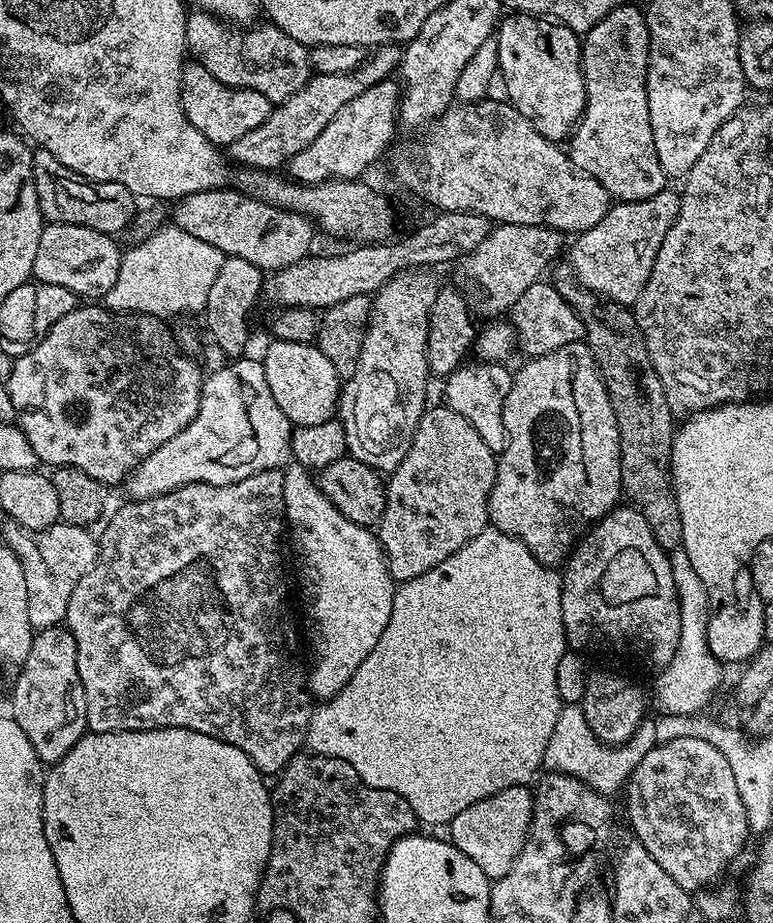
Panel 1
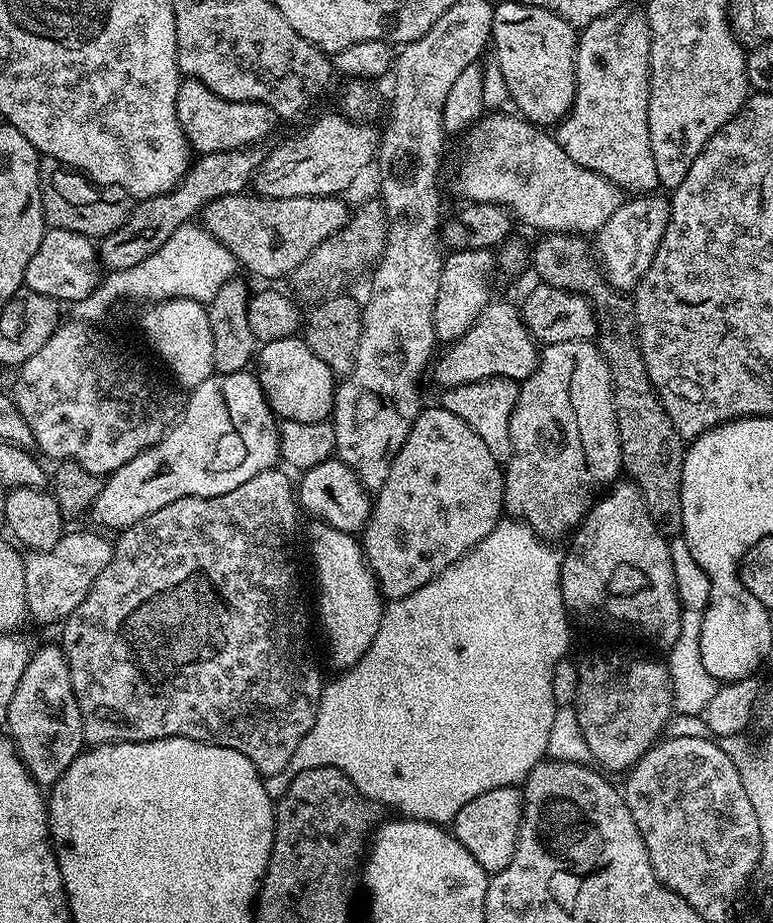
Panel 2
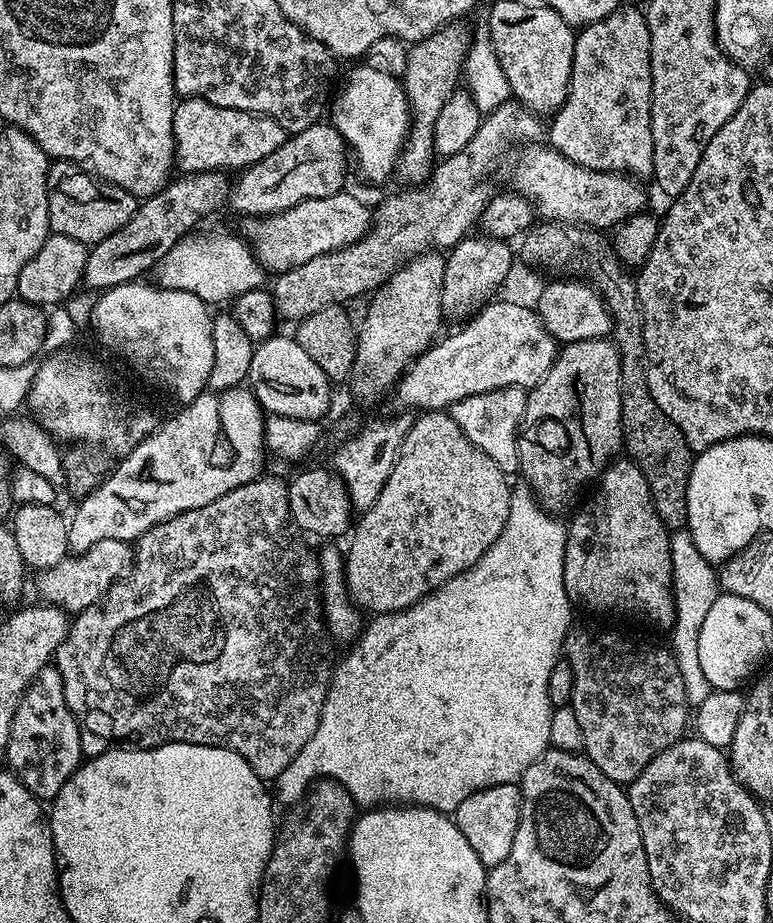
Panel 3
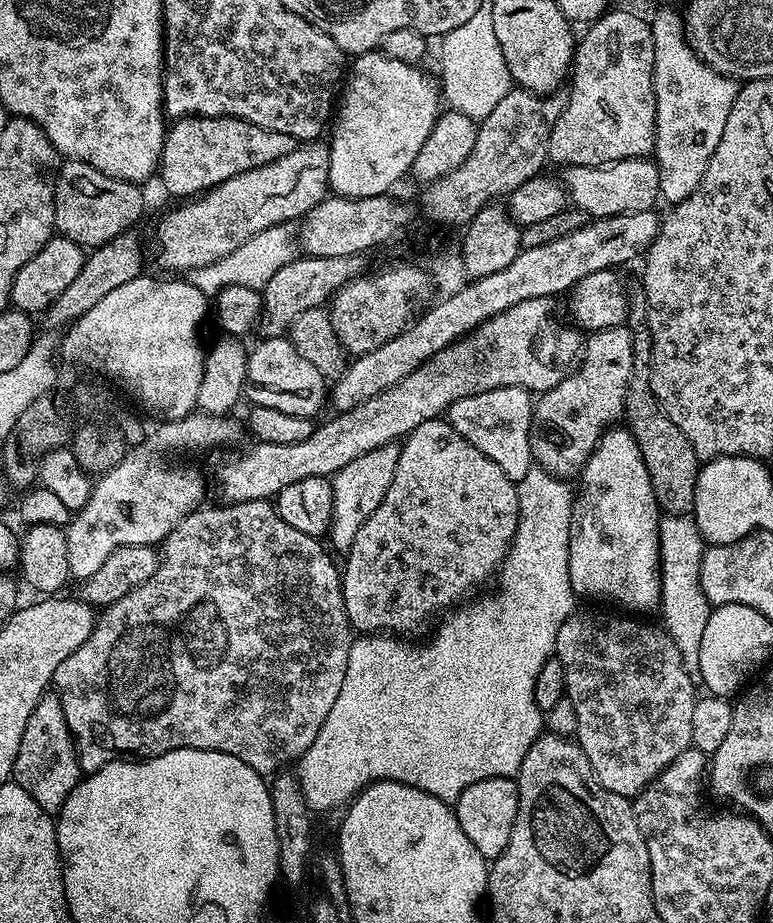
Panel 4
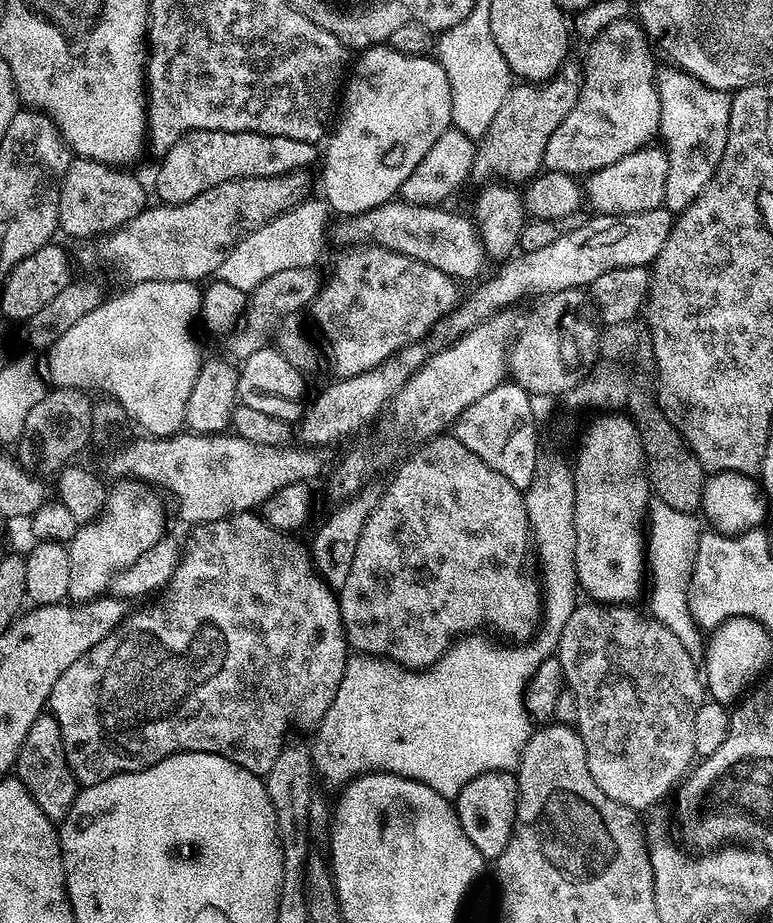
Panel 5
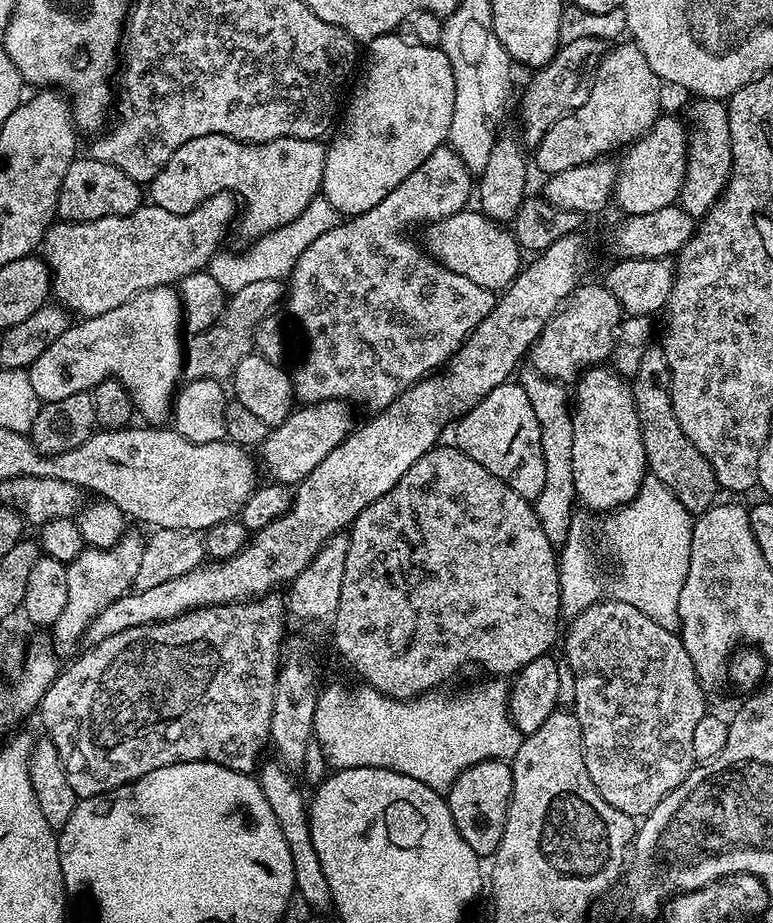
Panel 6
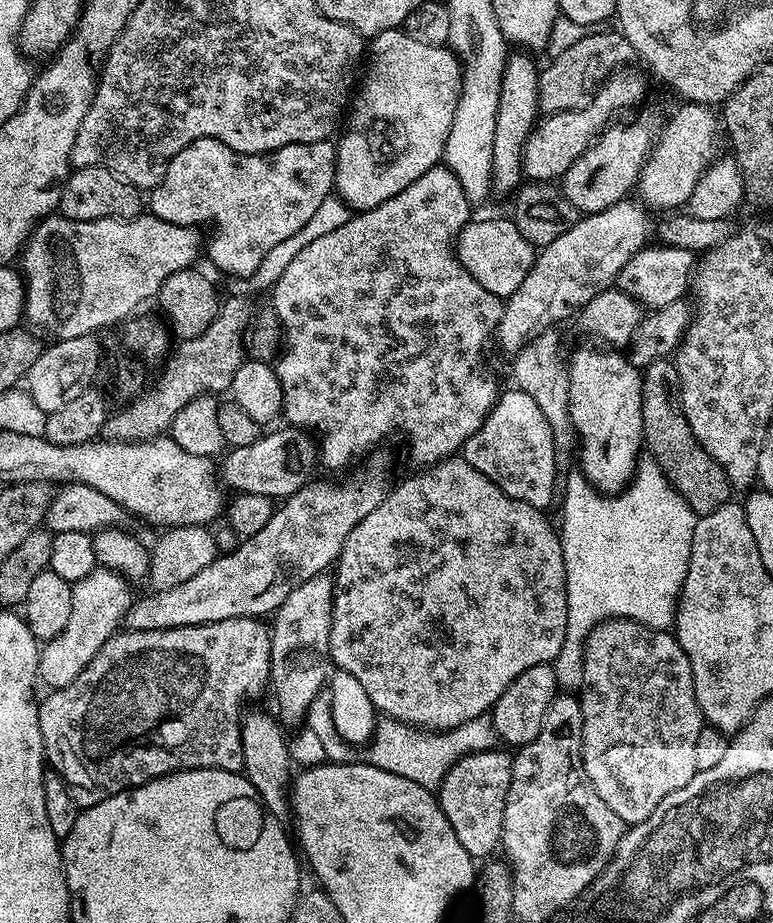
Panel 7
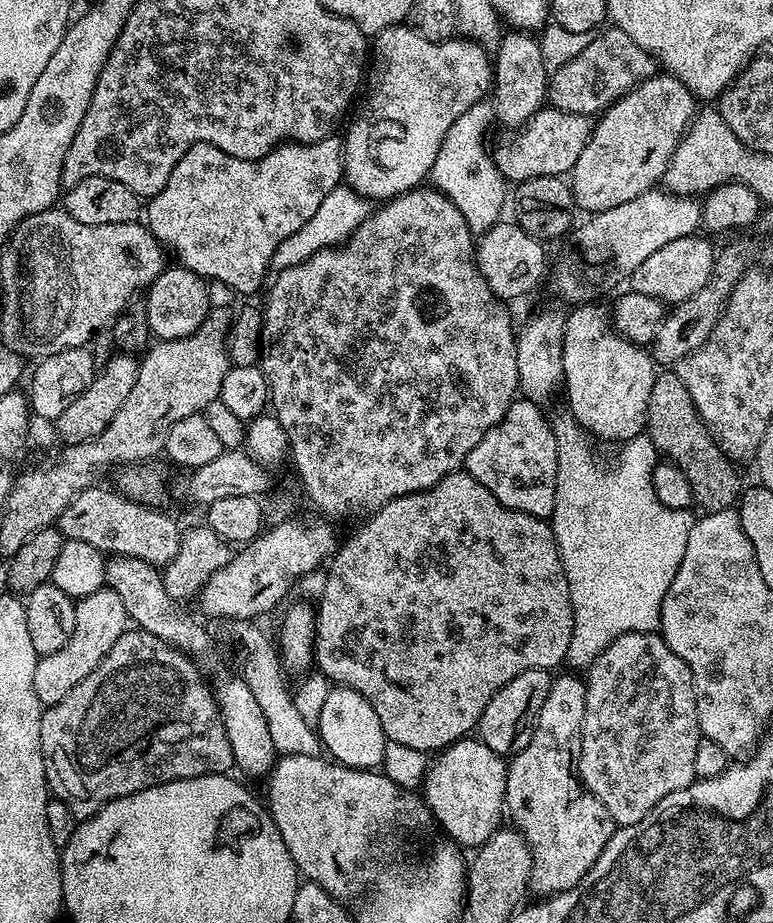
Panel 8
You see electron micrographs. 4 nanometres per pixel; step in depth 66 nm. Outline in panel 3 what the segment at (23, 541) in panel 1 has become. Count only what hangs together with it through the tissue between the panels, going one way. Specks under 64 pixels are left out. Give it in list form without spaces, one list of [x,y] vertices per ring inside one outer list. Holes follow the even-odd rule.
[[[106,538],[90,550],[65,556],[58,566],[43,569],[36,580],[40,591],[39,599],[54,608],[63,608],[69,614],[75,614],[103,600],[112,585],[121,579],[133,567],[134,548],[129,541]]]

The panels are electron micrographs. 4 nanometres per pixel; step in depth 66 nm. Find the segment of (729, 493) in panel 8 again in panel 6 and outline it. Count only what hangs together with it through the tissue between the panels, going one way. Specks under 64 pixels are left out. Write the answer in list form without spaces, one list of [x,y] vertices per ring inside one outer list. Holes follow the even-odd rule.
[[[650,346],[642,358],[642,366],[636,375],[631,377],[632,397],[638,410],[638,422],[642,430],[642,442],[648,459],[648,472],[686,506],[686,510],[699,514],[717,503],[718,485],[716,475],[702,454],[698,454],[698,446],[682,434],[682,426],[678,426],[678,418],[674,418],[672,409],[672,393],[668,391],[668,363],[664,357],[664,349]]]

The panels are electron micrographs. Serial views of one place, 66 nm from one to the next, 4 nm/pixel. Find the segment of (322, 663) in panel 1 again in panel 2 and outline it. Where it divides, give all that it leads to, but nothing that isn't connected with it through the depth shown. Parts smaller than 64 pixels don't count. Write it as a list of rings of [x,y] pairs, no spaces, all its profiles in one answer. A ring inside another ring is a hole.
[[[320,526],[312,540],[312,564],[320,587],[320,624],[328,639],[328,652],[336,670],[353,668],[370,650],[384,616],[385,601],[376,585],[376,575],[368,569],[361,541],[351,532]]]

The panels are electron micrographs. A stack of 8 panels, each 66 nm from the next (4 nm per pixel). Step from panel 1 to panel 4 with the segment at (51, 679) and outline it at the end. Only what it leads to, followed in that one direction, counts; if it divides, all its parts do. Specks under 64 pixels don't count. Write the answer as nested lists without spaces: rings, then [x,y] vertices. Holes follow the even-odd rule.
[[[46,694],[38,706],[34,706],[34,714],[30,714],[26,730],[22,730],[22,742],[12,767],[12,780],[22,786],[22,790],[26,790],[26,794],[30,794],[44,812],[56,814],[81,779],[80,765],[76,762],[76,745],[72,743],[68,723],[62,714],[60,698],[55,694]]]

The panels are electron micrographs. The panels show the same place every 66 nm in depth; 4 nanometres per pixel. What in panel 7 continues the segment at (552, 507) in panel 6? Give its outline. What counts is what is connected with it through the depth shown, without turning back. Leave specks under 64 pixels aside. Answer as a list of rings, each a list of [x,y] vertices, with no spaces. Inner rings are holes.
[[[556,330],[540,332],[529,344],[522,346],[522,350],[514,353],[511,360],[512,376],[516,379],[513,380],[515,387],[521,388],[526,394],[530,394],[530,398],[534,398],[534,402],[538,402],[542,414],[546,417],[546,422],[550,422],[553,449],[557,457],[564,458],[571,448],[573,451],[577,447],[578,437],[568,409],[570,378],[565,359],[559,356],[559,346],[560,336]]]

